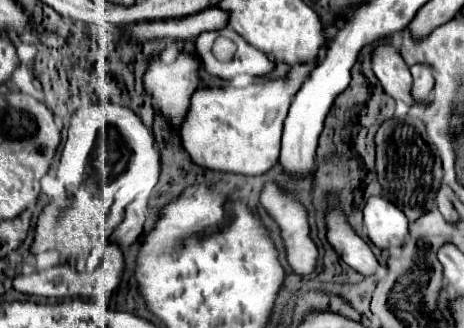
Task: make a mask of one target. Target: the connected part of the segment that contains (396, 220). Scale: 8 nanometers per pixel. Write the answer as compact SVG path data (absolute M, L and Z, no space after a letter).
M382 197L368 199L364 207L364 225L368 229L370 241L380 249L388 249L390 245L402 245L396 233L408 233L406 215Z

